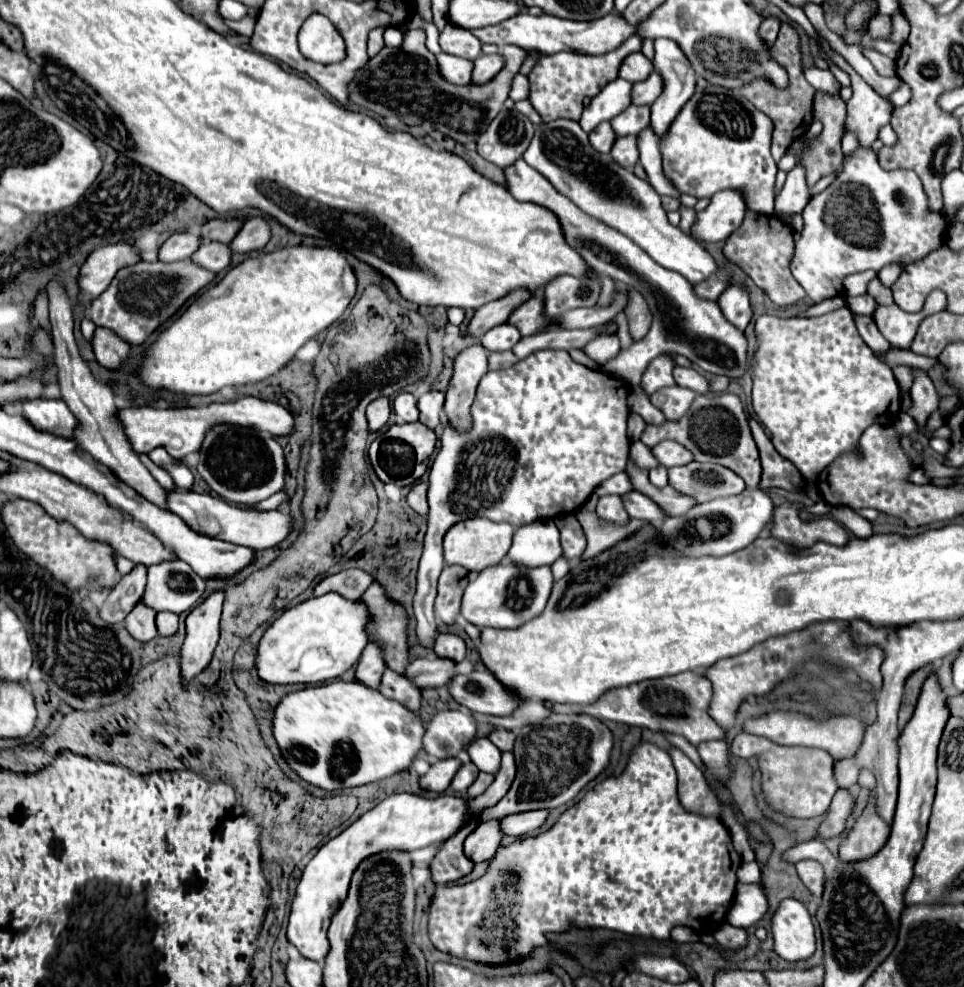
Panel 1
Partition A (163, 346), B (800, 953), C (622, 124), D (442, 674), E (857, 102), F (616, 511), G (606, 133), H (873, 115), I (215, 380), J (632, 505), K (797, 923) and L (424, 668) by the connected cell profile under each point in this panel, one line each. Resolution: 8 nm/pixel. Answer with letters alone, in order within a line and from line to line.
A I
B K
C
D L
E H
F
G
J

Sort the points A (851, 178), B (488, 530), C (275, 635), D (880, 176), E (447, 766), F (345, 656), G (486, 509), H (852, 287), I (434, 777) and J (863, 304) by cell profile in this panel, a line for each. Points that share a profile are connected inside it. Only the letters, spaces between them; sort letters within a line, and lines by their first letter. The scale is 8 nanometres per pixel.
A D
B
C F
E I
G
H
J

